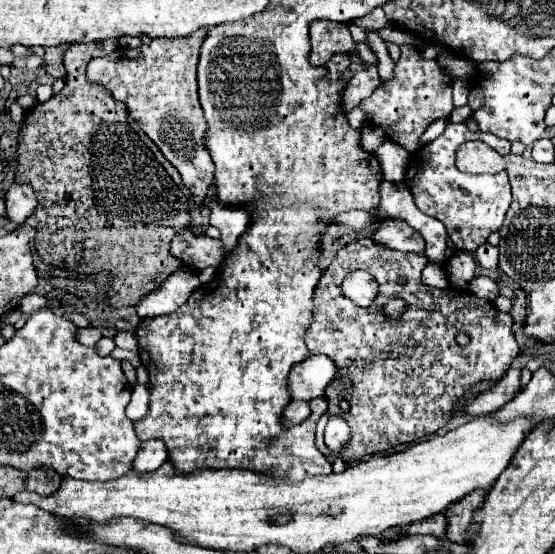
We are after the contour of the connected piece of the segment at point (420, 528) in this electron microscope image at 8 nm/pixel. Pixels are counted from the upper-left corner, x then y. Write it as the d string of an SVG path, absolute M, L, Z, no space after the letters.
M441 513L441 515L433 515L433 517L425 519L425 521L411 523L411 525L405 529L405 535L417 535L417 533L443 537L443 535L447 533L447 517L445 517L445 513Z

